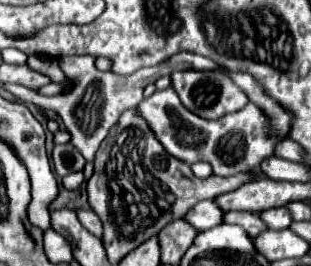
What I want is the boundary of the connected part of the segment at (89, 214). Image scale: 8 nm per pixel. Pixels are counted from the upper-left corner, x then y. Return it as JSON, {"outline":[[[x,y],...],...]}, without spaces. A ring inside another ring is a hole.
{"outline":[[[80,209],[77,210],[76,213],[81,225],[83,225],[89,233],[93,233],[95,237],[101,237],[101,233],[103,233],[103,225],[101,225],[99,217],[97,217],[91,209]]]}

